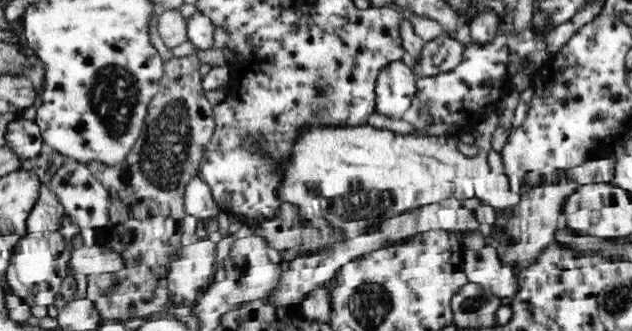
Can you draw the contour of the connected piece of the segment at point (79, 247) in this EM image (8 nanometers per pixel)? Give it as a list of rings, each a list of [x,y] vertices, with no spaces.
[[[81,233],[72,238],[69,274],[103,275],[104,272],[117,272],[124,267],[124,260],[117,248],[87,247]]]

